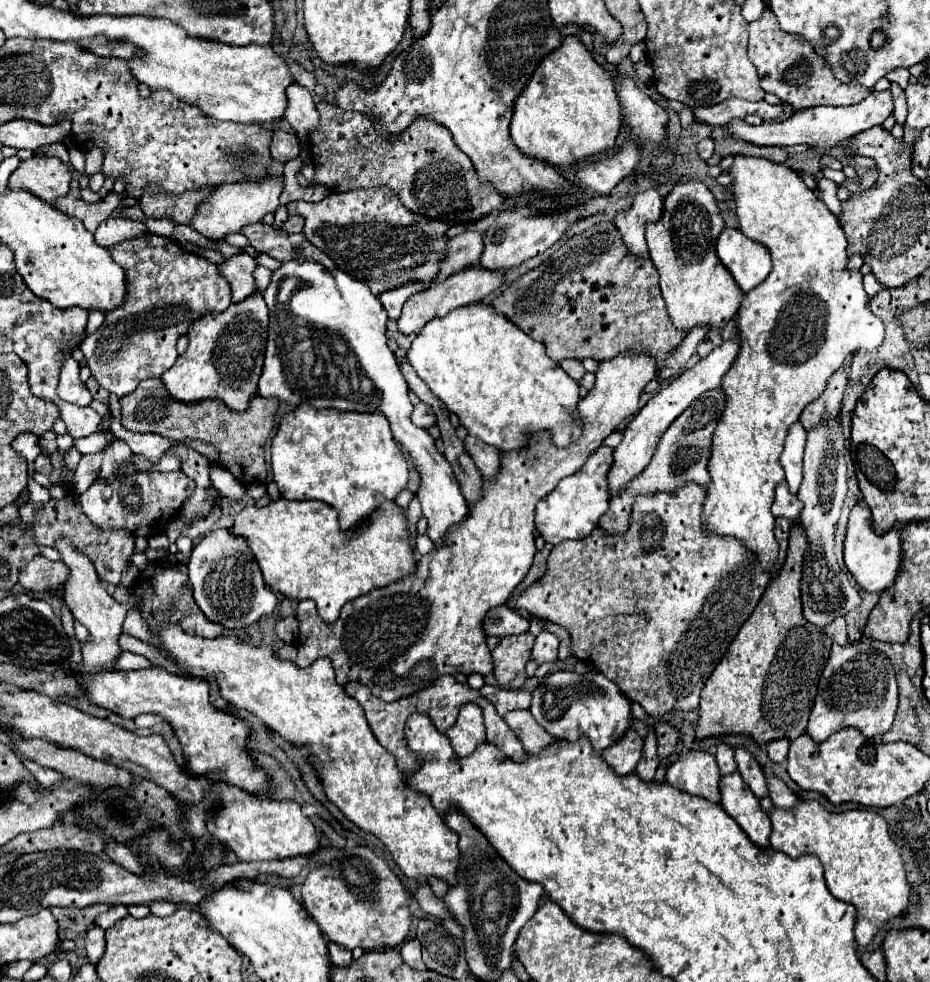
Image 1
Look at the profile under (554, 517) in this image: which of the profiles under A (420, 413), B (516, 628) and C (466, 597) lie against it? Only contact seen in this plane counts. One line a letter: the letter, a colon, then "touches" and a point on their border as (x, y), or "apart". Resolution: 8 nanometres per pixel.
A: apart
B: apart
C: touches (558, 482)

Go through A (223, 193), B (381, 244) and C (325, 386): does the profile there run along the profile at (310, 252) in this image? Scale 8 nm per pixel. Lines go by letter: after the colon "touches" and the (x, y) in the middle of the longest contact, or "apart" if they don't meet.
A: touches (250, 224)
B: touches (320, 249)
C: touches (310, 260)

